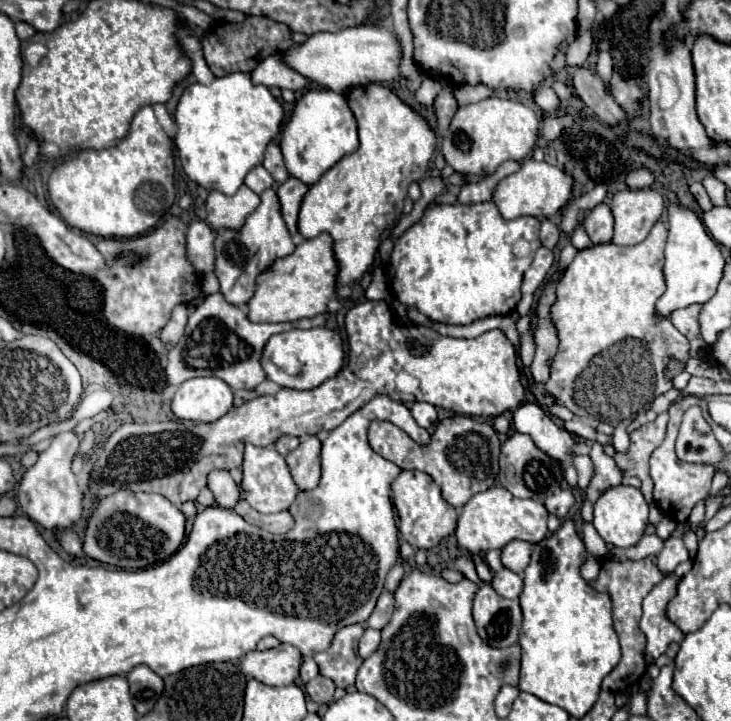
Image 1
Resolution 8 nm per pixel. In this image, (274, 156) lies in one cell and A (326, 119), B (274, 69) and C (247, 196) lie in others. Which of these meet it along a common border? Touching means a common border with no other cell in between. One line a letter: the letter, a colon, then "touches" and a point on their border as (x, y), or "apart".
A: touches (283, 158)
B: apart
C: apart

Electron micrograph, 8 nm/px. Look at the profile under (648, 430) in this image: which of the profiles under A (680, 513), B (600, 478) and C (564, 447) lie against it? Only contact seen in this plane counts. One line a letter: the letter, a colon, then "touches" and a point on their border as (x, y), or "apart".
A: touches (650, 455)
B: touches (618, 466)
C: apart

